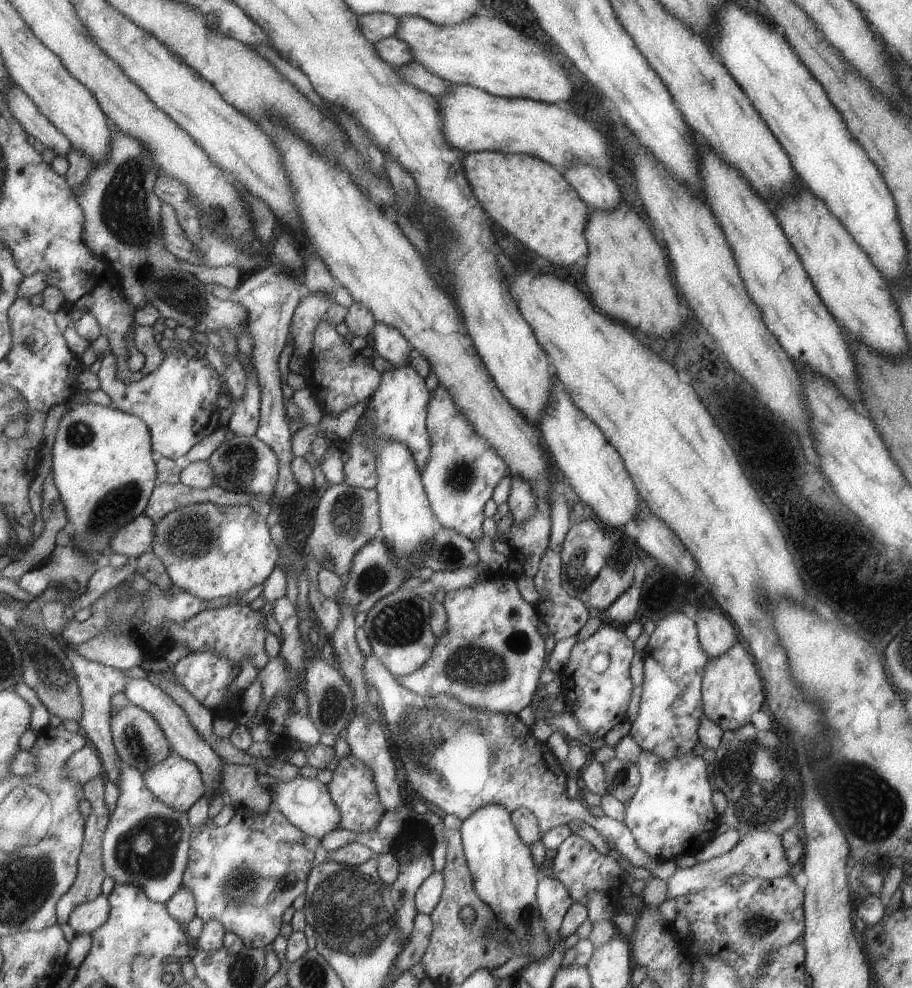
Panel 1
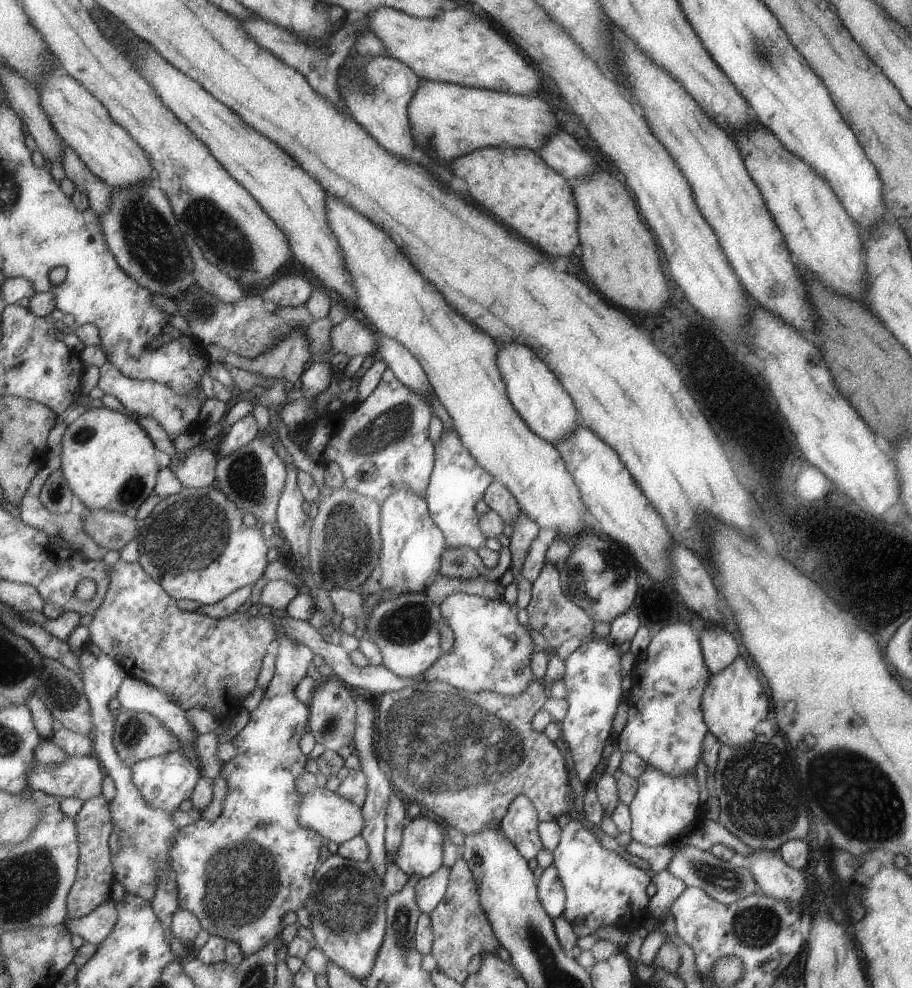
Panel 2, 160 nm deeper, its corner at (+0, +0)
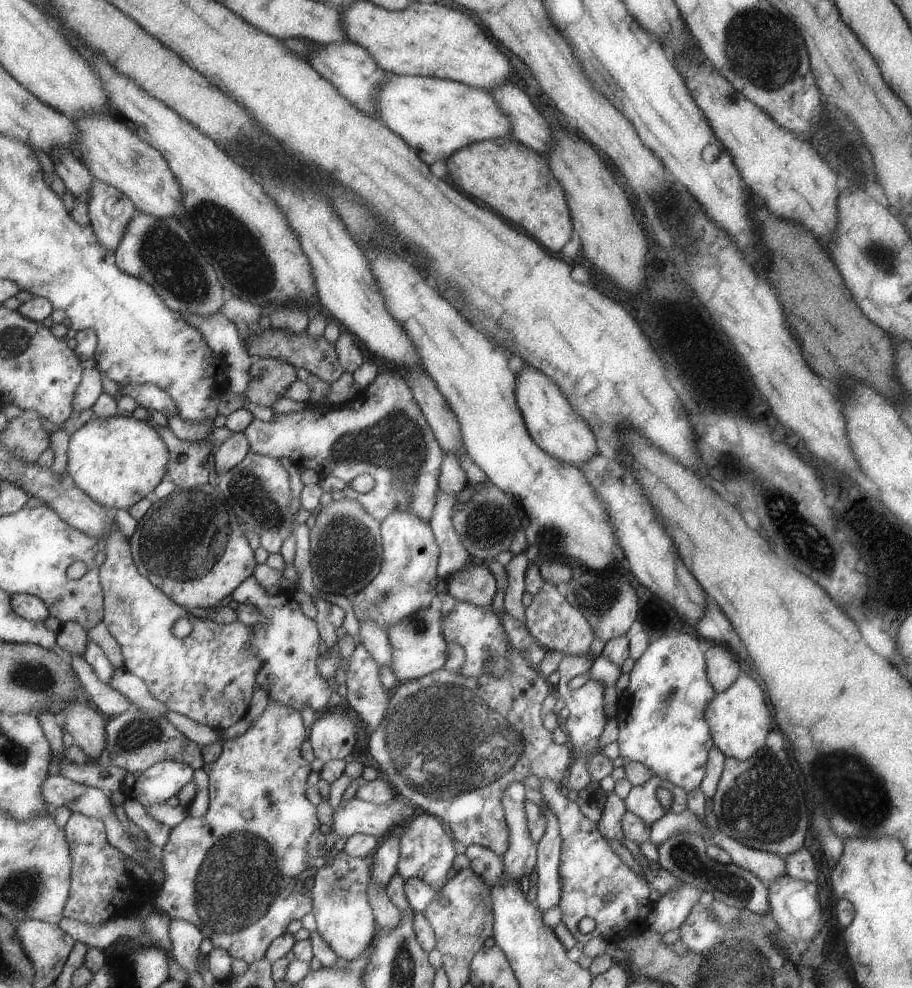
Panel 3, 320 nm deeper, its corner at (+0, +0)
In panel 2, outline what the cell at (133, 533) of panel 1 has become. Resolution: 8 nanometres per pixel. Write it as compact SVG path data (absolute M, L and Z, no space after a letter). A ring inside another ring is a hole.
M85 507L85 530L94 541L105 550L121 552L125 545L137 539L140 521L125 513L109 509L89 509Z

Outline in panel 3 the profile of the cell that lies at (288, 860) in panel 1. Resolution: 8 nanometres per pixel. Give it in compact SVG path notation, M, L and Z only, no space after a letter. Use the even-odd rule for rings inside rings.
M271 701L263 716L258 718L254 725L250 725L245 734L223 742L224 751L221 758L212 763L206 763L204 769L210 776L211 797L207 814L199 818L184 818L180 824L175 825L162 850L166 881L162 884L157 898L153 900L157 910L165 911L173 920L179 919L193 923L195 927L199 928L201 934L212 940L215 947L226 950L234 959L246 960L250 965L266 957L273 941L287 932L287 926L293 920L301 920L305 914L312 912L314 894L312 889L307 890L305 879L314 870L311 867L311 862L317 856L330 852L331 849L332 841L321 832L317 805L308 797L308 788L310 787L308 778L312 775L311 763L306 759L304 753L304 747L308 740L307 728L305 728L301 711L280 702Z

